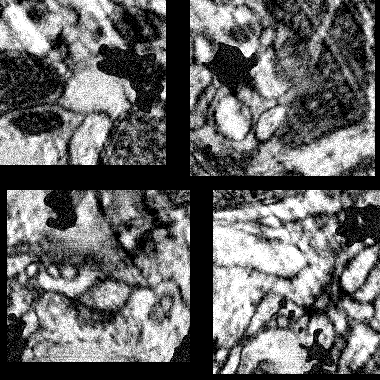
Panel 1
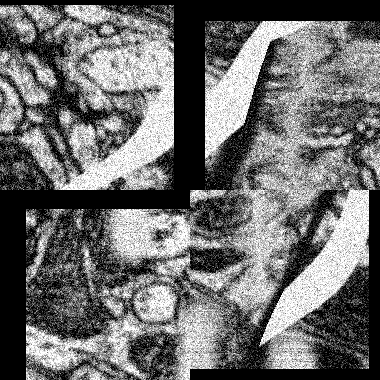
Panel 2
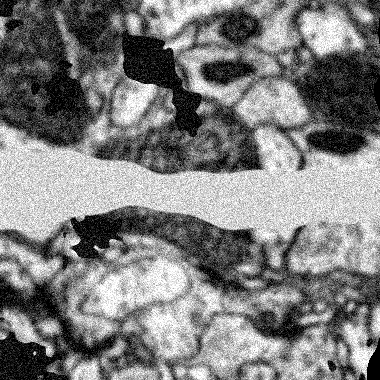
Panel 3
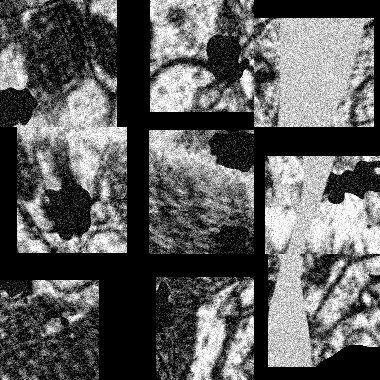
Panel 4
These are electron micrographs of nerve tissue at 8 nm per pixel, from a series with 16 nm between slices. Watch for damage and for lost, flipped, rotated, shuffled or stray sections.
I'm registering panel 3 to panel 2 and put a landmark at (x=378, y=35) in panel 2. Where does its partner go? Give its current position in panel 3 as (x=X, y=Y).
(x=330, y=147)

